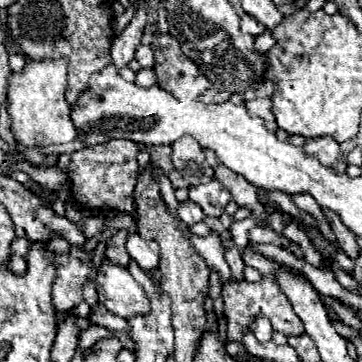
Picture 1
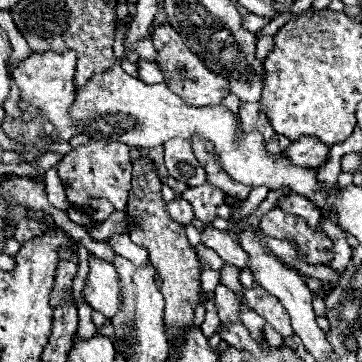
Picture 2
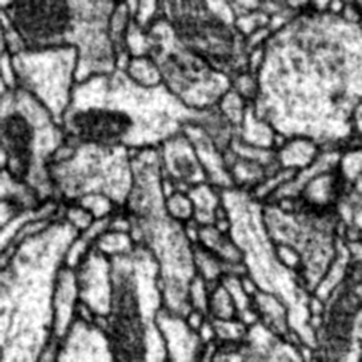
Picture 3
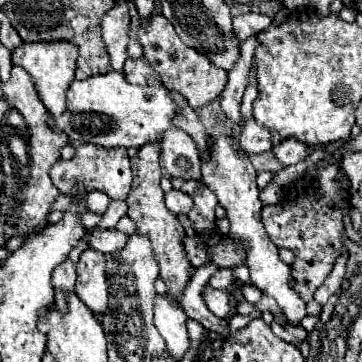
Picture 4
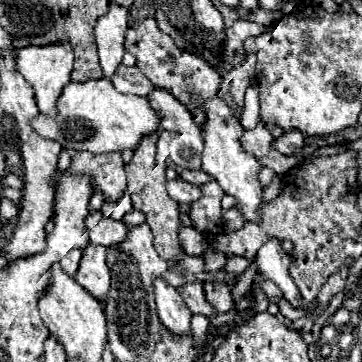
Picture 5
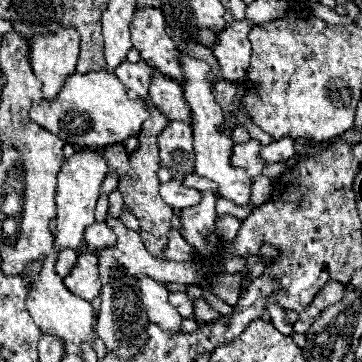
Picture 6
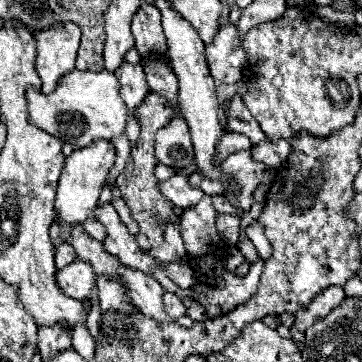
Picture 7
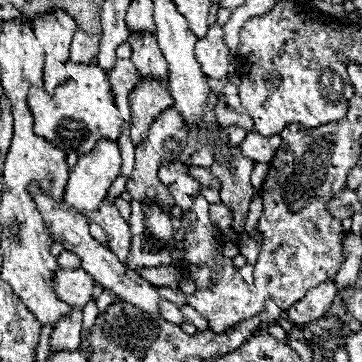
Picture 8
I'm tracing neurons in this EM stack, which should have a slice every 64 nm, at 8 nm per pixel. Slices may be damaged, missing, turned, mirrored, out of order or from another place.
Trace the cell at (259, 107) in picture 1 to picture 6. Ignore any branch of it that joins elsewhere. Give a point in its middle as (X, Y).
(248, 156)

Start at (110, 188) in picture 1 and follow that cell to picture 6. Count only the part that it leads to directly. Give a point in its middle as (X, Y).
(119, 158)

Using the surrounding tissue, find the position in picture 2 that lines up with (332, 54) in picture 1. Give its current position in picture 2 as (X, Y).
(339, 52)

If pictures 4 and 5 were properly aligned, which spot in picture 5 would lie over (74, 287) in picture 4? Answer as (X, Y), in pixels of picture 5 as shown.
(79, 280)

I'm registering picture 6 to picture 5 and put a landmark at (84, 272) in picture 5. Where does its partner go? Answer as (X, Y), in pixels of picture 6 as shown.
(79, 279)

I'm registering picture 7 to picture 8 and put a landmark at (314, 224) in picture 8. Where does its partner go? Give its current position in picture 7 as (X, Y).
(320, 231)

